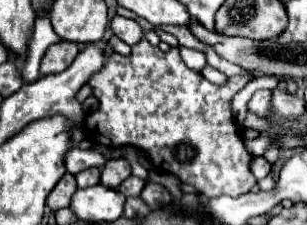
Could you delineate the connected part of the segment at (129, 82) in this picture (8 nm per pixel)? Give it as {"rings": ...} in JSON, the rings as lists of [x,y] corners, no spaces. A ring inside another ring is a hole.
{"rings":[[[142,39],[142,43],[132,47],[128,57],[112,53],[106,67],[98,75],[92,75],[90,87],[94,89],[94,97],[100,101],[100,105],[96,111],[92,111],[90,117],[86,117],[84,133],[88,139],[104,147],[134,145],[136,149],[148,153],[152,165],[180,177],[182,183],[194,185],[206,199],[220,195],[238,197],[256,185],[256,177],[250,171],[252,155],[246,151],[238,127],[232,119],[232,97],[252,79],[252,73],[236,75],[230,77],[224,85],[214,85],[200,73],[188,69],[180,61],[178,49],[162,53],[158,47]]]}

